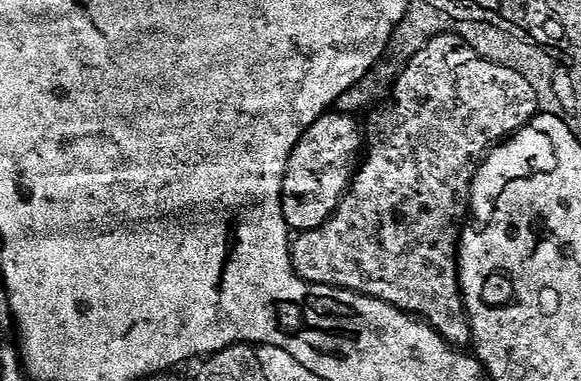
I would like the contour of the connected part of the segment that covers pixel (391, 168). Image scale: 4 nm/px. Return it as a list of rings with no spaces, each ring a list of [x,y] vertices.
[[[456,34],[434,36],[426,48],[419,50],[419,54],[415,54],[407,61],[404,68],[397,77],[397,82],[393,86],[393,91],[387,103],[368,113],[368,116],[370,115],[369,125],[366,123],[363,128],[367,143],[363,148],[363,159],[354,171],[349,191],[346,192],[345,197],[338,204],[329,220],[323,222],[323,226],[319,226],[310,232],[300,233],[292,241],[293,270],[298,276],[303,277],[308,284],[329,284],[332,288],[338,290],[362,292],[365,296],[374,296],[376,300],[382,300],[391,306],[395,306],[400,312],[408,312],[418,318],[424,318],[447,343],[454,346],[465,346],[470,343],[471,337],[469,335],[469,318],[465,314],[465,305],[461,303],[457,293],[459,288],[457,282],[457,250],[459,233],[467,220],[469,191],[473,189],[473,179],[477,169],[481,167],[482,160],[489,155],[490,151],[496,148],[498,144],[508,140],[510,136],[514,136],[520,128],[538,115],[537,95],[531,86],[531,82],[527,82],[527,78],[523,78],[523,74],[519,74],[510,68],[504,68],[502,64],[484,60],[475,49],[469,47]]]

